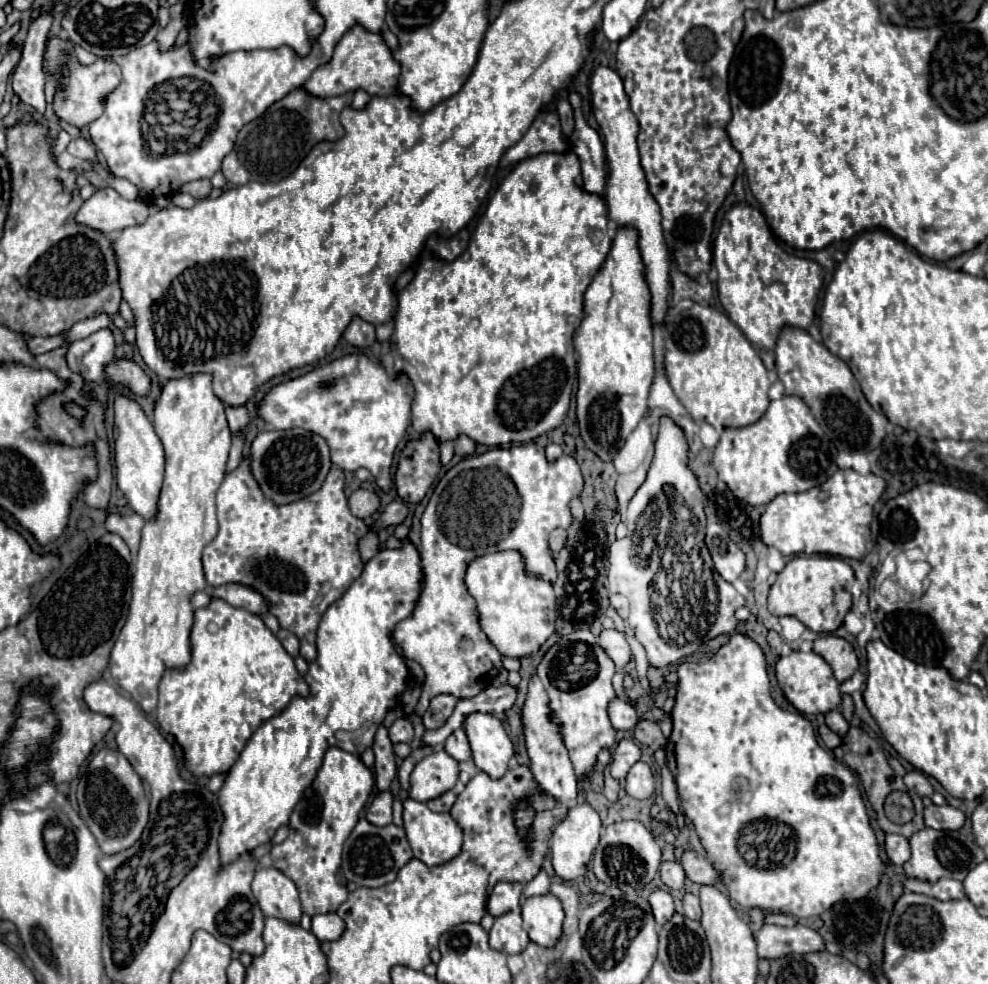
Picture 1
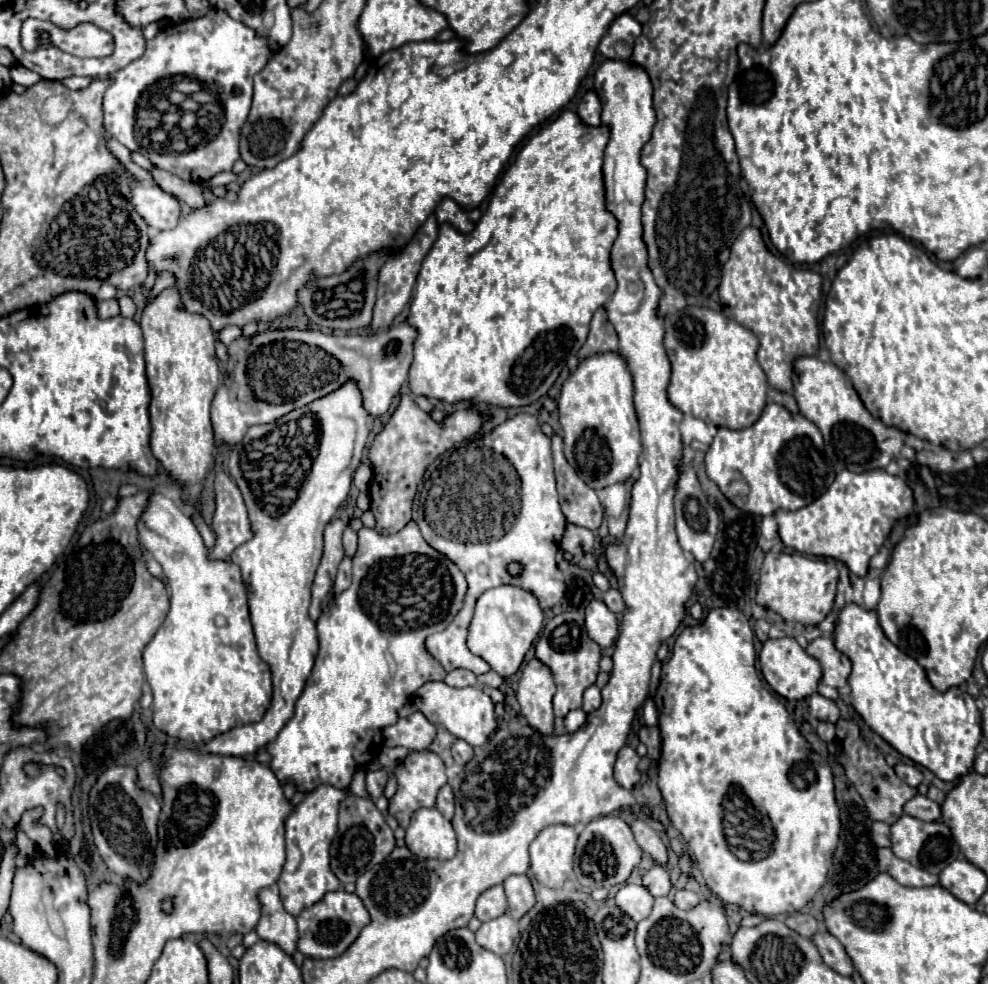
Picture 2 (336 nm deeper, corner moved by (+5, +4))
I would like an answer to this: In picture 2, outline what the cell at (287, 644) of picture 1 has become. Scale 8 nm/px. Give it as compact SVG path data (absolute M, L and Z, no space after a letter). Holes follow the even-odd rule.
M408 522L392 536L382 536L372 528L358 532L352 584L334 598L328 614L316 622L320 652L304 692L296 702L294 718L280 730L276 740L266 744L272 756L270 770L282 784L290 782L298 792L310 792L320 784L346 790L352 774L380 754L382 730L398 720L398 710L410 696L426 682L444 680L446 670L426 652L424 640L428 634L440 632L452 622L462 608L464 594L464 574L454 562L426 544L416 522Z

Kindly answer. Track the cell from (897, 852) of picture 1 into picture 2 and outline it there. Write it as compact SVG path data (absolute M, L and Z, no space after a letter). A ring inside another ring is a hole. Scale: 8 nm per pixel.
M874 822L872 826L872 840L878 848L888 848L890 842L890 826L884 822Z

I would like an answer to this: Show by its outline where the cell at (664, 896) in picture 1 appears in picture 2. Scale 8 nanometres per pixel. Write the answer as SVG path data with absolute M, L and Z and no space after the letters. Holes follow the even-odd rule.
M626 884L616 894L616 906L634 922L644 920L652 912L654 896L642 884Z

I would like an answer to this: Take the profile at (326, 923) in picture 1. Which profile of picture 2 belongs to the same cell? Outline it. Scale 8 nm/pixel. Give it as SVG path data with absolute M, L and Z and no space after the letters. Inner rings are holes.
M346 890L328 892L320 902L312 908L306 908L298 918L298 950L304 956L312 958L336 958L340 956L360 934L360 930L370 922L368 910L356 894L348 894Z

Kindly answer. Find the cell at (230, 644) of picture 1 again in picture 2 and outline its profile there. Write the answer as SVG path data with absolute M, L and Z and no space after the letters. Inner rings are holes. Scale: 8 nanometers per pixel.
M150 490L146 510L138 520L138 536L140 544L164 568L170 592L170 610L166 620L144 648L144 672L154 694L154 726L170 738L200 748L214 736L240 724L260 722L272 700L272 678L268 664L256 652L240 568L232 562L210 560L194 522L158 490ZM218 616L226 620L224 626L216 626L214 620Z

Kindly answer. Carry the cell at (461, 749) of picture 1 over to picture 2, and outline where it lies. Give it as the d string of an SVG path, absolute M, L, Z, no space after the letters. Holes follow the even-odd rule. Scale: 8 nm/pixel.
M456 740L450 750L452 750L452 758L454 758L456 764L466 764L474 756L472 746L468 742L464 742L464 740Z

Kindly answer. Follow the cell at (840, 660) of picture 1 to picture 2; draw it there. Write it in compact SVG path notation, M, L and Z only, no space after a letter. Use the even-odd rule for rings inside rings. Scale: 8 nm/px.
M816 638L808 644L806 652L814 656L822 666L822 682L834 688L842 688L850 676L850 660L846 654L838 652L832 638Z

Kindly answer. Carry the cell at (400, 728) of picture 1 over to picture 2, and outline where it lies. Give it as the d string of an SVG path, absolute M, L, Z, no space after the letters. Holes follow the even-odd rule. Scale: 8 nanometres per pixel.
M414 712L408 718L398 718L396 724L384 728L384 744L388 748L404 746L408 750L426 750L434 736L436 728L422 712Z

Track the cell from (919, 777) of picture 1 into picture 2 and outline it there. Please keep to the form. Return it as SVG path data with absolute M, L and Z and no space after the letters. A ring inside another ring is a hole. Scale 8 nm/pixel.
M904 762L896 764L894 770L896 770L896 774L898 774L908 786L914 786L914 788L916 788L918 784L922 784L922 780L924 780L922 772L920 772L916 766L910 766L910 764L904 764Z

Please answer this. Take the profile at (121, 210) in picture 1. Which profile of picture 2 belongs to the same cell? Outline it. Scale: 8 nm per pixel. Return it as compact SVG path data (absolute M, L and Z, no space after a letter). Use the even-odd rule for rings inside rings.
M132 186L132 208L144 218L150 228L170 230L180 220L180 204L174 196L166 194L158 186Z

